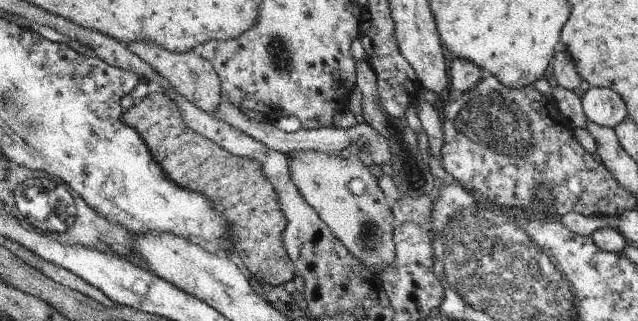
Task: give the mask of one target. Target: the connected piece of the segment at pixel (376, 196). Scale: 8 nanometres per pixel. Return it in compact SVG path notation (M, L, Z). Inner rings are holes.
M294 150L287 157L289 177L292 183L298 188L301 196L316 210L319 218L328 225L331 232L347 247L347 250L361 259L366 267L379 277L381 271L386 266L391 266L395 262L395 243L393 242L393 231L397 225L397 220L392 214L389 201L382 193L377 182L375 169L364 166L362 159L355 154L327 154L316 150ZM350 181L362 181L364 183L364 193L352 193Z

